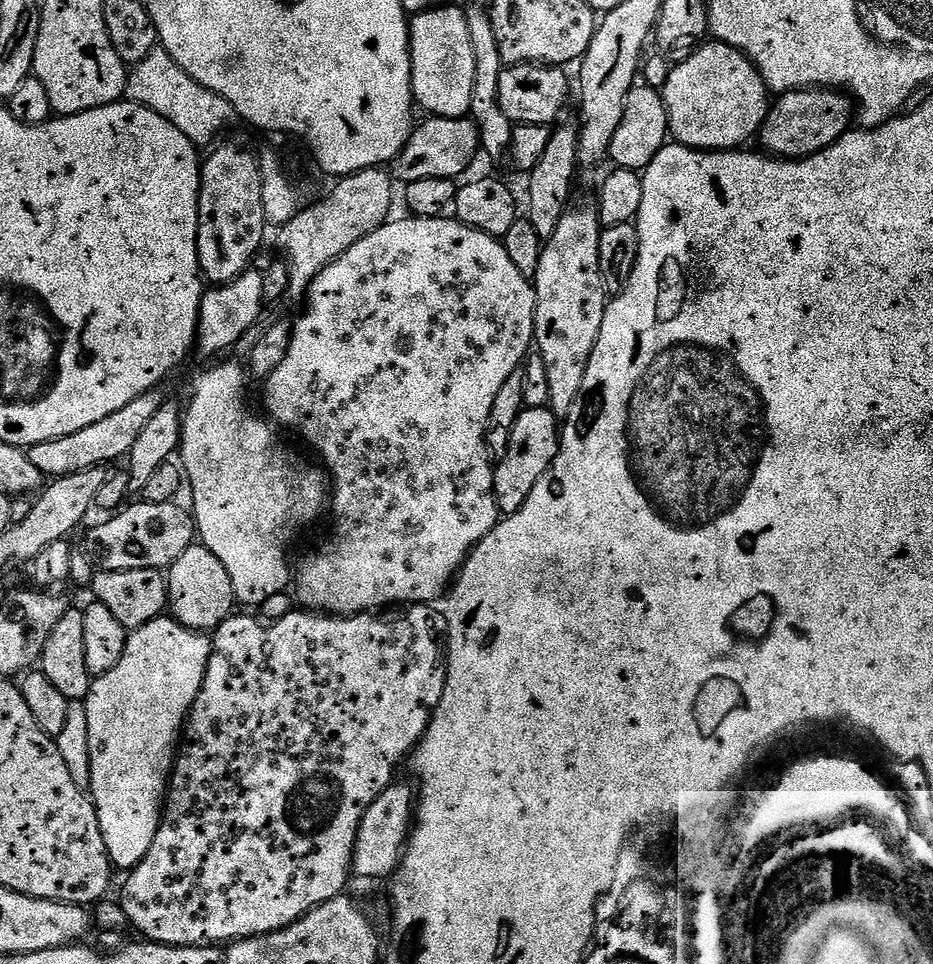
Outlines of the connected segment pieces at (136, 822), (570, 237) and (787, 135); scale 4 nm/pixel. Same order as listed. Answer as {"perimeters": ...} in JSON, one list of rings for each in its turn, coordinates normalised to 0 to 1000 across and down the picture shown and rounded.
{"perimeters":[[[[177,637],[145,652],[135,666],[131,687],[126,687],[118,699],[100,704],[99,715],[90,727],[96,752],[96,825],[103,835],[109,869],[121,901],[146,900],[148,894],[156,890],[156,882],[161,882],[165,865],[169,865],[182,802],[195,768],[195,756],[202,746],[202,738],[214,719],[226,677],[227,665],[220,657],[205,656],[183,638]]],[[[610,215],[605,221],[593,245],[583,253],[577,272],[577,284],[572,291],[574,301],[574,348],[573,360],[585,378],[585,396],[589,400],[589,422],[597,433],[608,433],[615,417],[624,409],[624,392],[628,392],[628,380],[632,380],[632,367],[641,355],[641,342],[645,342],[645,330],[652,321],[653,304],[643,283],[641,255],[645,233],[643,221],[638,215]]],[[[867,91],[833,99],[826,105],[823,120],[812,138],[814,152],[820,159],[841,166],[861,166],[885,156],[902,143],[915,129],[912,100],[891,91]]]]}

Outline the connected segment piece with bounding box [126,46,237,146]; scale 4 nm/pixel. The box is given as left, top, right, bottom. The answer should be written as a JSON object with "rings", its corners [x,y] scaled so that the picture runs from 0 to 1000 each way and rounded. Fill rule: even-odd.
{"rings":[[[170,48],[138,74],[135,100],[141,107],[156,110],[165,114],[165,118],[174,118],[182,131],[191,131],[191,135],[195,135],[195,139],[199,139],[199,143],[211,151],[226,150],[233,144],[230,141],[239,135],[240,128],[254,123],[247,106],[208,85],[208,81],[204,81],[204,77],[199,77],[199,73],[195,73],[186,60],[182,60],[180,53]]]}

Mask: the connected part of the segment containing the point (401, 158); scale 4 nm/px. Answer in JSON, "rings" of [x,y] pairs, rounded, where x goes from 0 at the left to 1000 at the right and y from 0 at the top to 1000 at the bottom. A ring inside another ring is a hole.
{"rings":[[[463,120],[456,129],[447,128],[442,142],[418,171],[418,178],[430,192],[449,189],[452,185],[478,185],[489,187],[510,166],[516,157],[514,140],[505,123]]]}

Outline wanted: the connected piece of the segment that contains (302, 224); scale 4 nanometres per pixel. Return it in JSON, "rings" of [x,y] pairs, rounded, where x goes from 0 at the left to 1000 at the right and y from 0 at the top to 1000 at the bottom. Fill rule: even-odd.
{"rings":[[[411,173],[380,178],[377,183],[368,184],[361,191],[364,192],[348,207],[340,212],[331,211],[314,228],[299,238],[300,257],[309,269],[309,303],[313,307],[325,308],[334,296],[335,288],[346,278],[371,263],[379,251],[417,231],[421,223],[422,187]]]}

